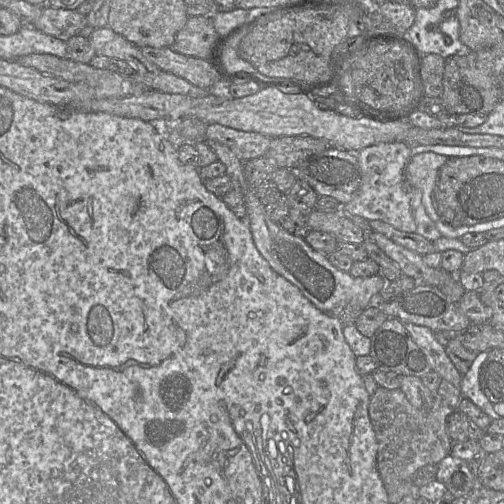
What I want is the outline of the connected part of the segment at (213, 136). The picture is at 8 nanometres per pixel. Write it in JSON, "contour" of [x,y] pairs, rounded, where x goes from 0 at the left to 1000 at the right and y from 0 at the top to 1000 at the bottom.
{"contour":[[[411,246],[409,274],[450,290],[480,321],[528,310],[540,274],[510,262],[468,258],[438,246]]]}

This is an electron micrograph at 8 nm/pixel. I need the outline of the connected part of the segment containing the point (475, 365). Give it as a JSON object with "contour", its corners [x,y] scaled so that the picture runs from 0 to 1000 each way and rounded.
{"contour":[[[968,696],[948,700],[929,738],[917,746],[913,776],[921,790],[938,798],[976,833],[988,833],[994,827],[980,815],[978,802],[960,780],[952,754],[952,734],[966,706]]]}

